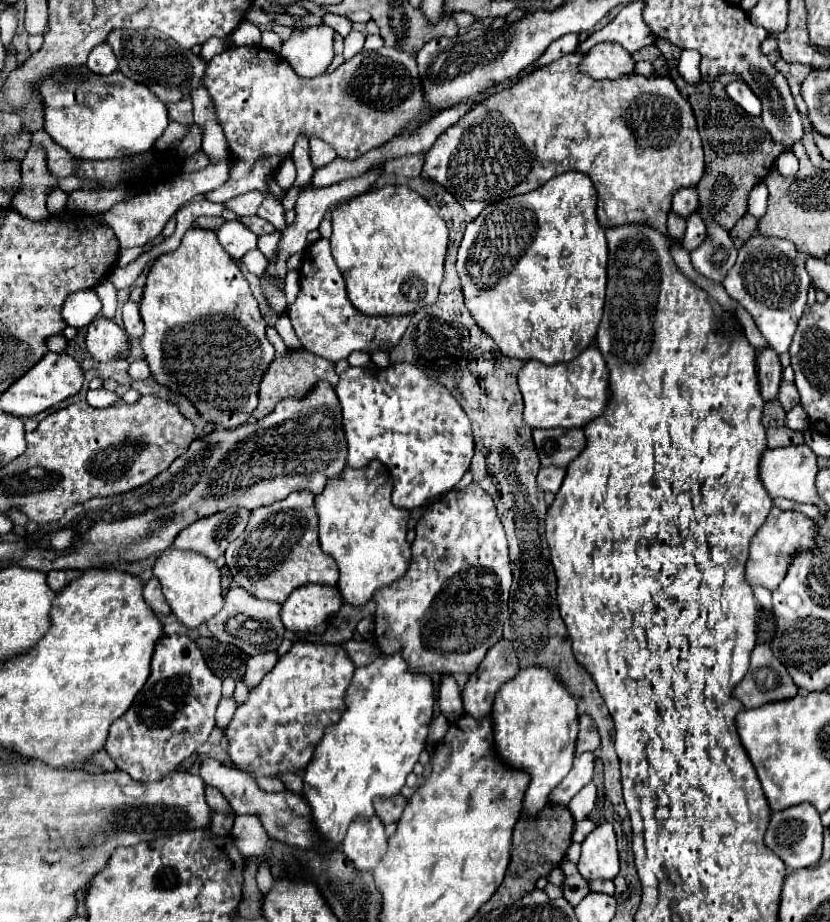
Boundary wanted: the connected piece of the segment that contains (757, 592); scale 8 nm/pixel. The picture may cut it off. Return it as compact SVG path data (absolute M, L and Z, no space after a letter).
M754 587L754 597L756 597L756 601L762 605L762 607L766 607L766 609L770 609L772 607L772 593L766 589L766 587Z

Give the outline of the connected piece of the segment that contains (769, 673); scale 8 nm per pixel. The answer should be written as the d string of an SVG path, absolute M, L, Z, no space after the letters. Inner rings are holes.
M768 643L754 647L750 655L750 669L732 691L732 695L740 699L746 709L754 709L770 701L788 699L796 693L798 687L794 685L786 667L774 657Z

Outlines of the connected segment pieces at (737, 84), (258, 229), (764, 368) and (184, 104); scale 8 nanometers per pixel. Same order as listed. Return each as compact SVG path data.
M732 81L732 83L728 83L728 85L726 85L726 93L728 93L728 97L730 97L736 105L740 105L746 113L750 113L750 115L754 115L754 117L758 117L758 115L762 113L762 103L760 103L760 99L750 91L750 87L748 87L744 81Z
M258 216L244 217L244 219L240 219L240 221L257 236L270 234L275 231L275 228L271 223Z
M770 347L760 351L758 359L756 359L756 369L758 369L760 393L762 393L764 401L776 399L780 383L782 383L782 365L780 365L778 353L774 353L774 349L770 349Z
M182 99L182 101L176 101L176 103L168 103L166 107L168 107L170 119L180 121L184 125L192 125L192 105L190 105L190 99Z

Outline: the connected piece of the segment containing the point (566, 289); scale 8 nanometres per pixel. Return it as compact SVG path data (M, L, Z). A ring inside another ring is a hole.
M570 171L570 173L562 173L562 175L546 181L542 187L538 187L530 193L490 203L478 215L478 219L474 219L472 223L466 225L466 231L464 231L464 237L460 243L458 261L456 261L456 273L462 283L464 305L470 311L470 315L474 317L476 325L494 339L494 343L498 345L502 355L520 359L520 361L538 359L546 365L554 365L554 363L562 363L562 361L570 361L570 359L578 357L578 353L582 353L582 349L586 349L586 345L590 345L594 341L594 333L598 329L598 321L602 319L605 304L606 263L608 263L608 245L606 245L604 229L598 225L598 219L596 219L596 199L598 199L596 189L594 189L590 177L586 177L584 173L578 173L578 171Z

